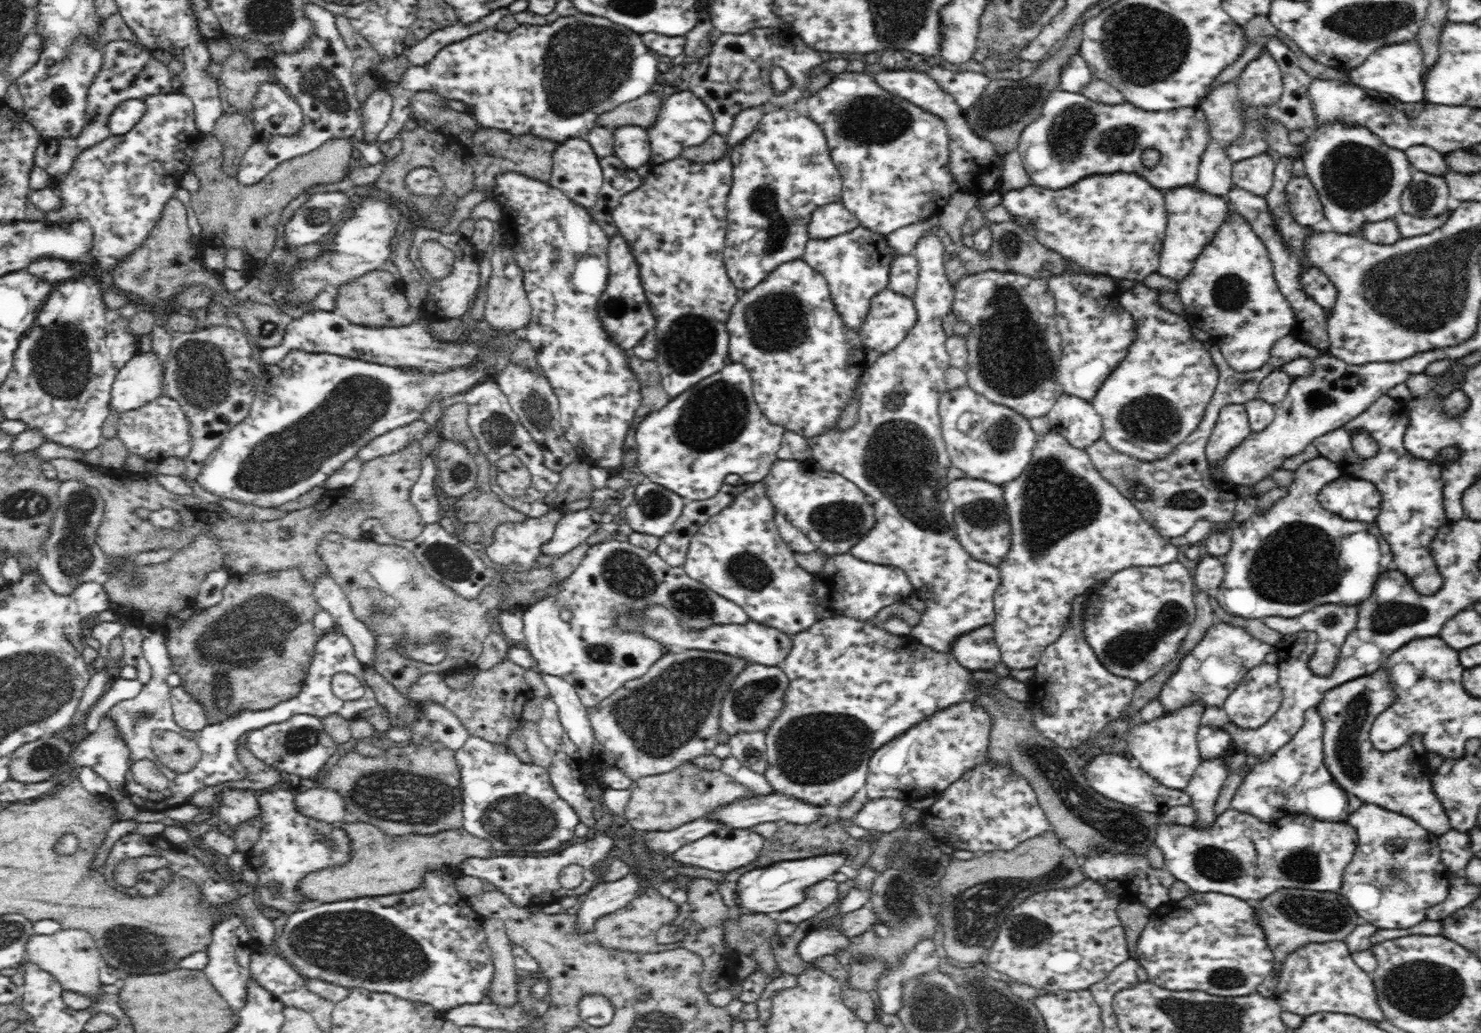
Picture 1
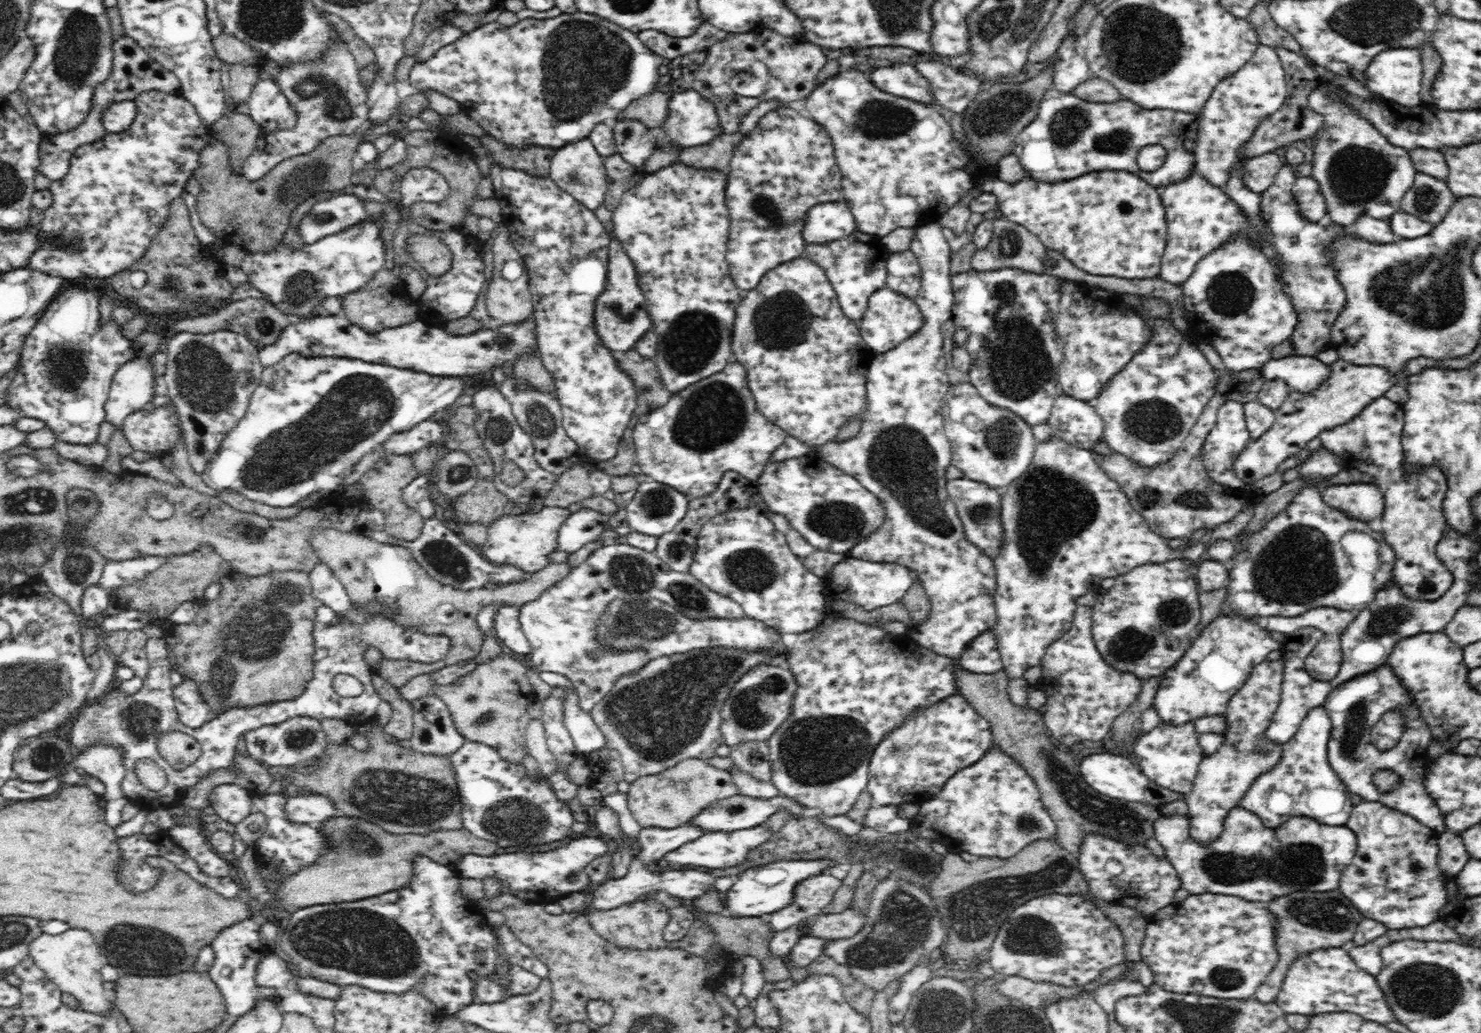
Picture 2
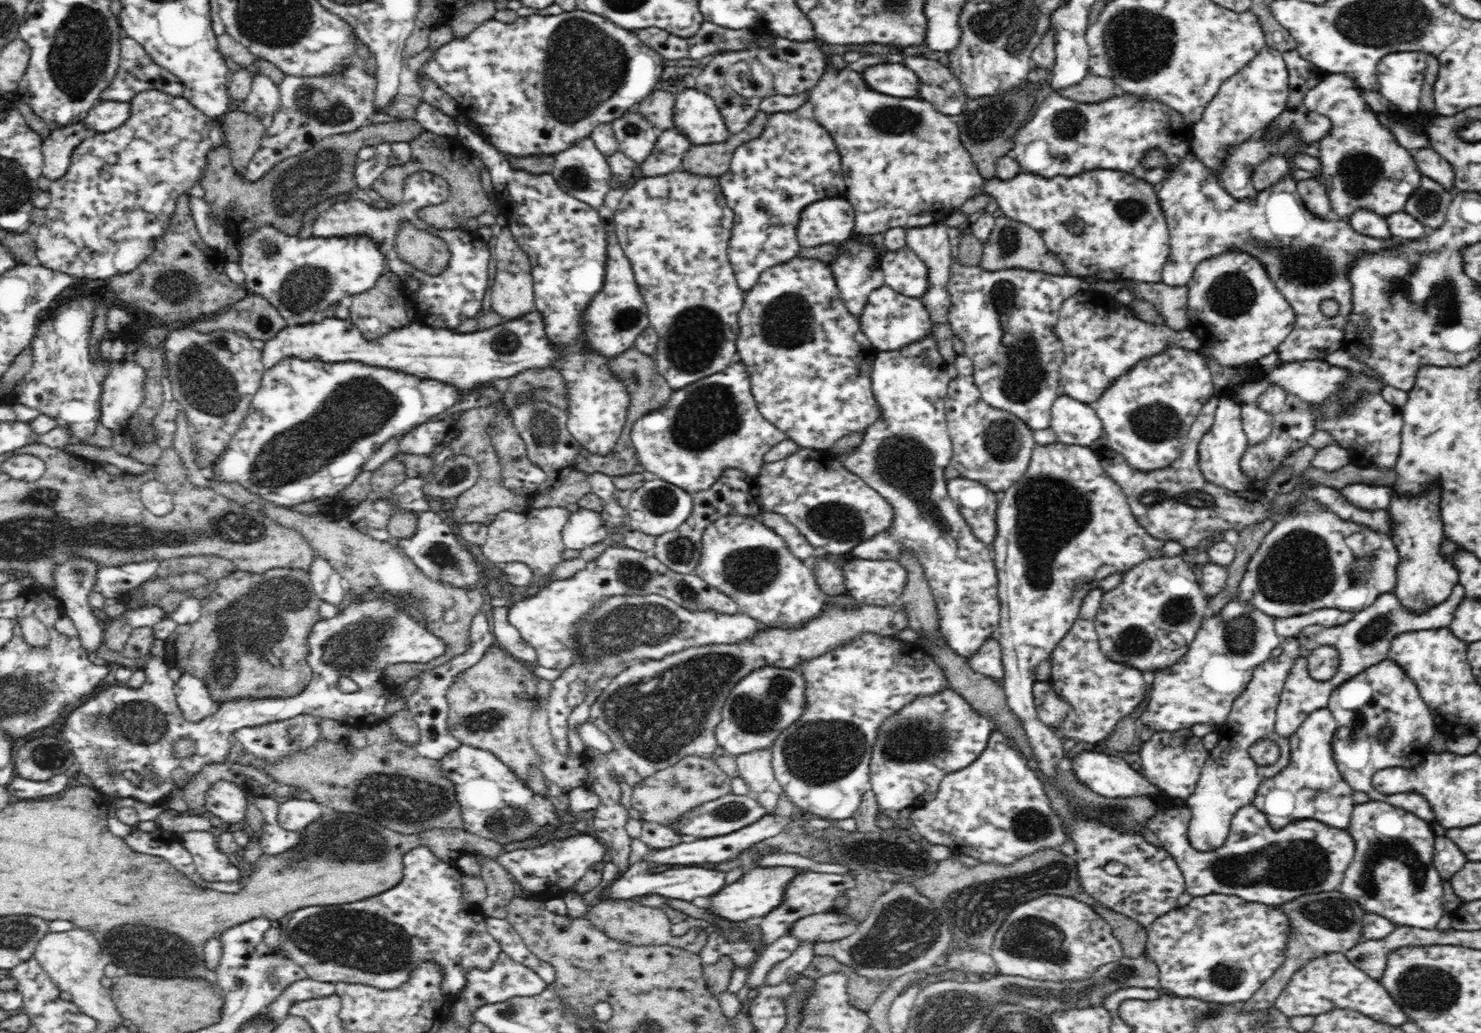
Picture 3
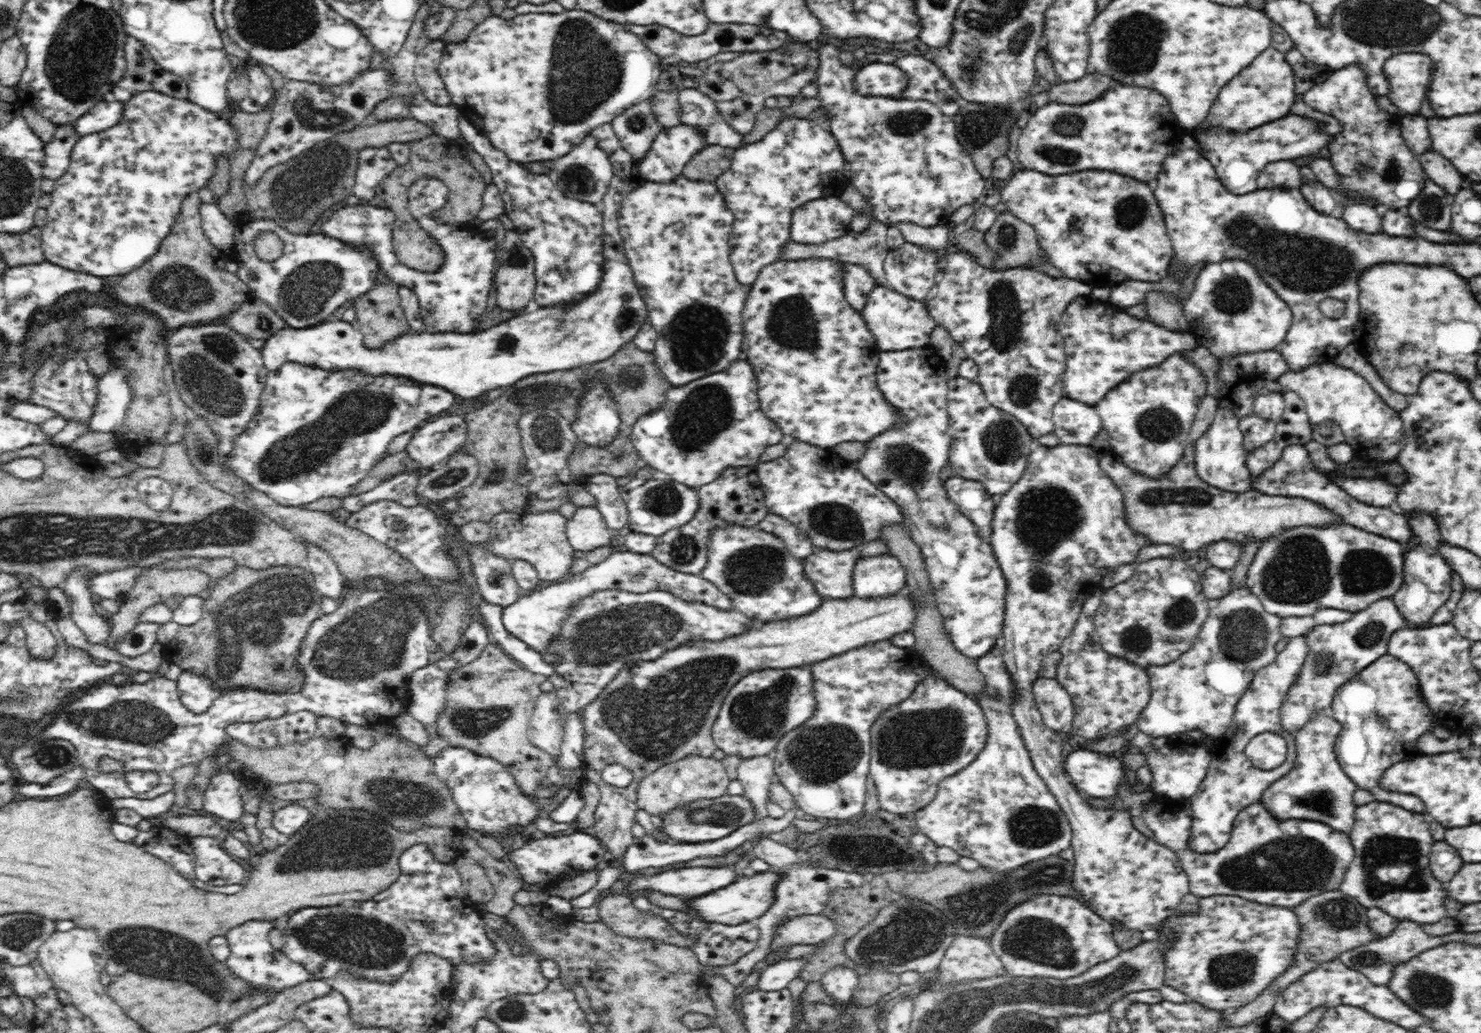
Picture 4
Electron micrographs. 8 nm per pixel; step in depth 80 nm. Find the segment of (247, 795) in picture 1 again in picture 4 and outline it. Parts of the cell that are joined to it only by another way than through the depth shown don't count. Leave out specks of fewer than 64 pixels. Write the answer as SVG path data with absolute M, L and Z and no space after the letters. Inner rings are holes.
M230 771L216 773L205 790L203 809L216 815L223 824L240 820L244 814L242 784Z

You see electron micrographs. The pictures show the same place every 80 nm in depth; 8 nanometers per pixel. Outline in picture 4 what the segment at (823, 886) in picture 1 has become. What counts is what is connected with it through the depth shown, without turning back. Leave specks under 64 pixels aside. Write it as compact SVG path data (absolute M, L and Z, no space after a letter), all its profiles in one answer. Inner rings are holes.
M768 836L762 837L762 840L755 839L754 841L756 842L753 852L755 857L768 860L768 864L772 865L774 872L782 875L782 880L776 886L775 902L770 906L766 914L755 921L759 929L759 938L756 948L752 952L745 954L734 964L715 966L704 970L712 969L712 971L719 972L735 989L742 985L760 961L765 960L780 926L784 926L788 920L792 920L792 918L798 916L822 914L830 902L829 898L832 896L832 892L846 890L846 888L860 887L863 884L862 875L856 872L843 872L837 869L825 870L825 868L818 868L817 870L816 868L810 868L810 866L804 866L804 860L800 860L800 858L803 858L800 853L788 848L786 845L780 845L778 842L772 841Z

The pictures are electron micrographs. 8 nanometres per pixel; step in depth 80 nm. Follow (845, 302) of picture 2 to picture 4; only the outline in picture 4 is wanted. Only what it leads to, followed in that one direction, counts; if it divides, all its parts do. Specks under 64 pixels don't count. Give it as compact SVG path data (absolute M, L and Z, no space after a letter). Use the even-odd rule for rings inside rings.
M842 262L840 267L842 267L844 298L850 303L850 307L860 313L869 298L870 291L878 284L861 264Z

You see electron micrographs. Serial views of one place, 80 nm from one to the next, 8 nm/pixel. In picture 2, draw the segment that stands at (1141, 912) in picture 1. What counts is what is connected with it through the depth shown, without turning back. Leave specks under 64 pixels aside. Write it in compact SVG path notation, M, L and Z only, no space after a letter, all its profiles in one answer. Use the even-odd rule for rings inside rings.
M1092 899L1105 914L1117 924L1123 934L1125 945L1125 960L1135 963L1141 960L1140 946L1146 934L1146 925L1149 921L1138 909L1116 904L1112 905L1105 899Z

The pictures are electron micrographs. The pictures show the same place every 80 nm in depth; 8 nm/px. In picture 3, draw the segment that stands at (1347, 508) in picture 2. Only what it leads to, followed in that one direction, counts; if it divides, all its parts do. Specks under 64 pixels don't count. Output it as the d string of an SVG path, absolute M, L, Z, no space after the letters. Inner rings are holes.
M1352 484L1340 490L1340 494L1350 500L1354 506L1362 506L1364 510L1388 510L1392 499L1392 490L1382 486L1364 486L1364 484Z

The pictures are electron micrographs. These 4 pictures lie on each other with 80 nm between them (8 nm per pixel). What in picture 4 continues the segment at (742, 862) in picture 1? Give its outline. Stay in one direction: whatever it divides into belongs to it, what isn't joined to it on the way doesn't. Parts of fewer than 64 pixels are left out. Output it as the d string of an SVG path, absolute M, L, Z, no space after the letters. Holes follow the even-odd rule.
M794 809L788 810L786 814L780 816L780 818L774 818L770 815L762 816L750 824L745 824L740 828L735 829L734 832L731 832L728 836L723 836L722 839L702 843L661 844L660 842L653 840L652 837L644 835L642 838L634 840L634 843L630 845L630 848L626 850L623 868L626 869L628 874L632 874L650 867L658 869L668 866L668 864L688 863L695 859L704 859L705 857L722 857L730 853L730 851L744 845L746 842L758 839L760 835L762 837L770 836L788 828L790 825L793 825L792 822L794 819Z

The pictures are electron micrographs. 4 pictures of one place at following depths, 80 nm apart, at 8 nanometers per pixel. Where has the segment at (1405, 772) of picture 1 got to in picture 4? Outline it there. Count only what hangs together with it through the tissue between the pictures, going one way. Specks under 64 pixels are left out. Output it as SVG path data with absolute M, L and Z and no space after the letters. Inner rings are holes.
M1392 655L1381 656L1338 688L1327 711L1342 725L1334 750L1342 771L1354 781L1356 788L1367 790L1377 801L1425 814L1425 804L1420 797L1384 791L1378 785L1378 778L1393 764L1419 753L1424 755L1418 752L1416 743L1435 726L1433 712L1421 695L1412 669Z

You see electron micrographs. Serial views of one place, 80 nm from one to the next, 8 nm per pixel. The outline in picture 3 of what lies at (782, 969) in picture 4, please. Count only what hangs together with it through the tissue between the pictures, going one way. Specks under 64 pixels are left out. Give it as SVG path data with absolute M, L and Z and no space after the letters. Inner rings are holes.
M810 941L800 942L798 948L786 960L776 963L769 970L765 984L778 985L785 982L786 978L790 976L803 973L810 966L811 960L816 956L813 949L815 944L816 942Z

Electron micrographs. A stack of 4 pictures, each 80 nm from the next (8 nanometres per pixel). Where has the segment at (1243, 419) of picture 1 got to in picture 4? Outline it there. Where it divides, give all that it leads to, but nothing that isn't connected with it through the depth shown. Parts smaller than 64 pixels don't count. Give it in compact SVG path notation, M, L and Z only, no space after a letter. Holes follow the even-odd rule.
M1225 406L1217 407L1216 414L1214 416L1214 423L1210 426L1210 429L1195 442L1195 467L1200 478L1214 486L1221 488L1229 492L1244 493L1247 490L1252 489L1252 477L1248 467L1246 466L1246 454L1244 444L1244 435L1239 428L1240 418L1233 413L1233 408L1226 408Z

